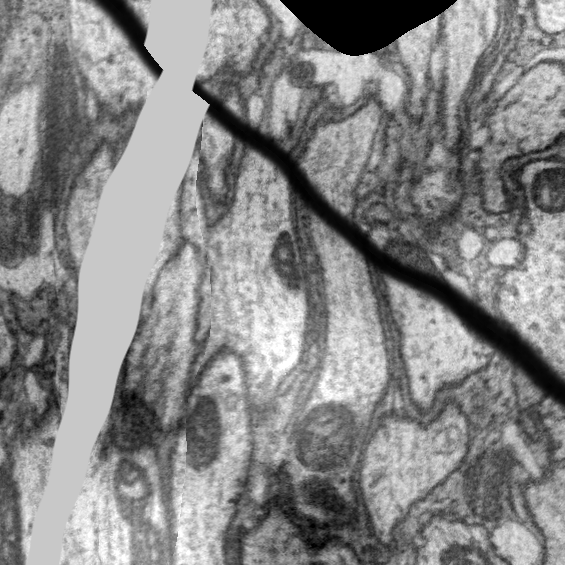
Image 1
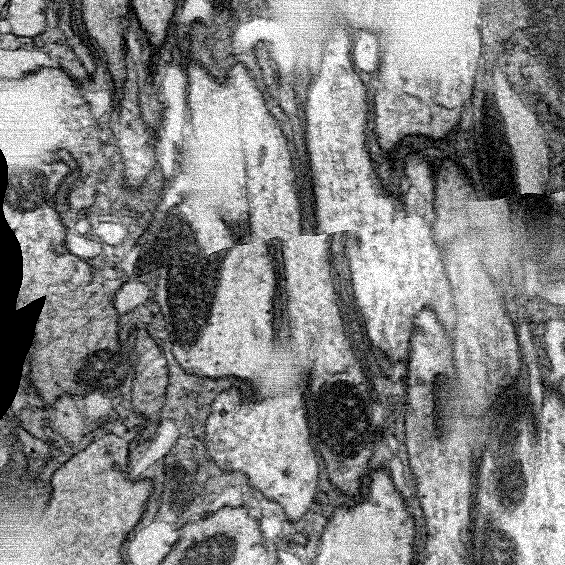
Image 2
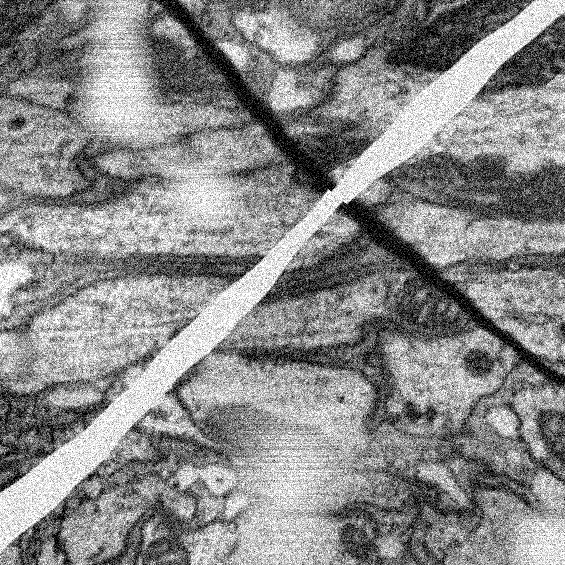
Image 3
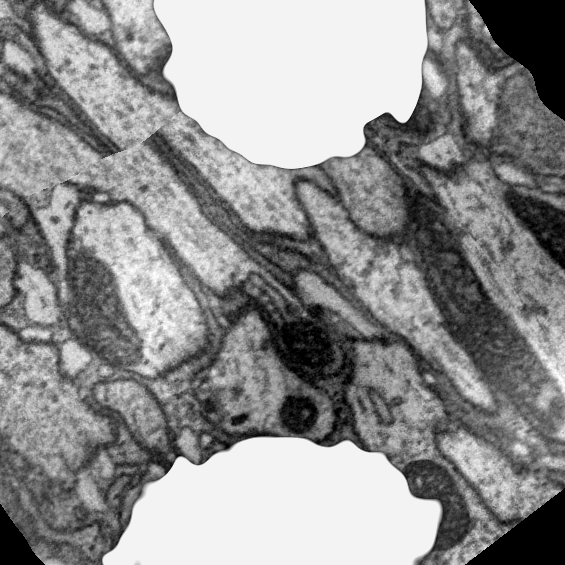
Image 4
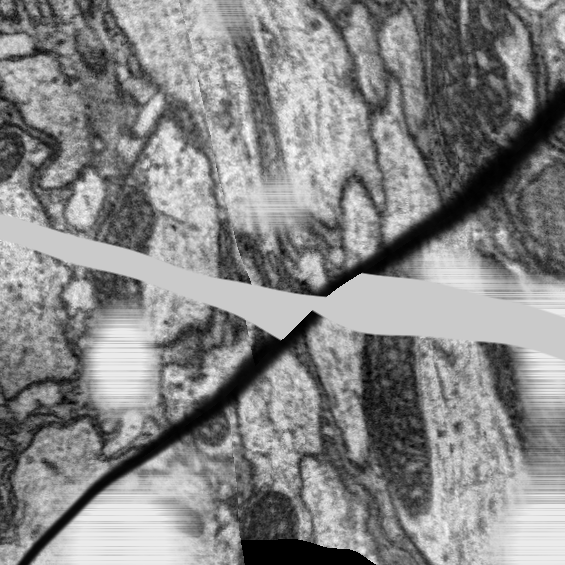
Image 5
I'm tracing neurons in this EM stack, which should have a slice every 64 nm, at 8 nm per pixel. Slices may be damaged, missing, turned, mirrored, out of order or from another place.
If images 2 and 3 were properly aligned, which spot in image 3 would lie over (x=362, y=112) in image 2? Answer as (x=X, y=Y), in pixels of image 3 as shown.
(x=61, y=209)

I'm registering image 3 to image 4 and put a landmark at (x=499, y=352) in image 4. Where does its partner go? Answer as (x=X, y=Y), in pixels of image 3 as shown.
(x=542, y=193)

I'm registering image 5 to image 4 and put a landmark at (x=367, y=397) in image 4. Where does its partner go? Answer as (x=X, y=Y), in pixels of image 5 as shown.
(x=259, y=407)

